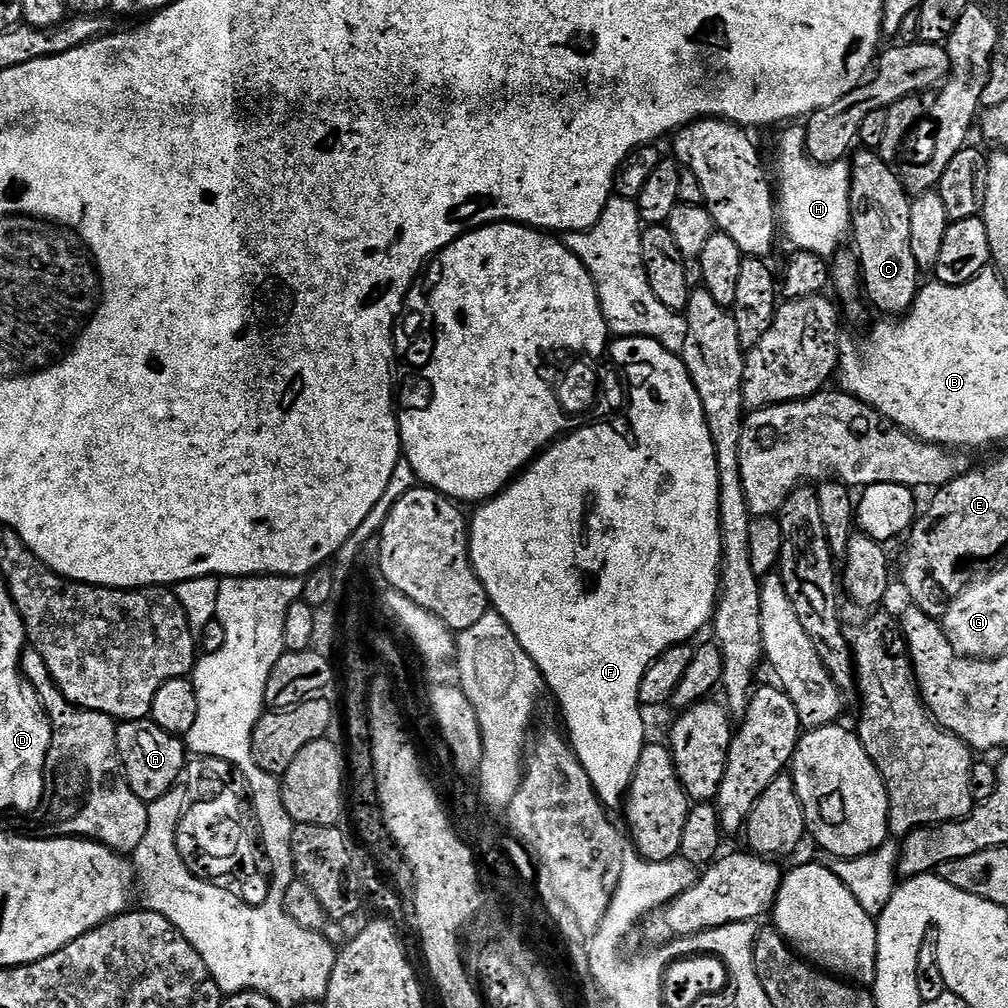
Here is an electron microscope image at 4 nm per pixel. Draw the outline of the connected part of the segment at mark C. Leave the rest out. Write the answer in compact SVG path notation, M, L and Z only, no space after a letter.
M856 150L851 153L852 189L850 190L850 210L852 211L851 235L856 236L855 255L860 262L862 288L869 300L880 314L904 314L916 301L916 294L922 287L921 269L914 262L914 250L910 250L910 210L912 200L904 189L903 179L898 175L891 163L880 157L876 150Z

